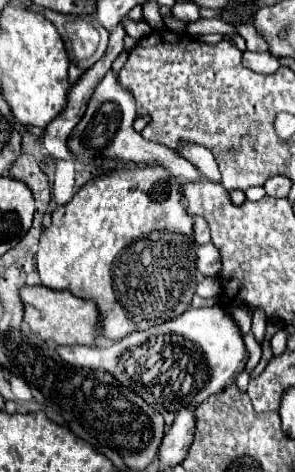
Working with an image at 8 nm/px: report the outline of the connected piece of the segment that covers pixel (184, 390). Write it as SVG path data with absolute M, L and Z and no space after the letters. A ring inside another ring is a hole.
M222 306L190 308L182 316L144 332L132 332L104 346L58 346L64 362L80 368L102 368L122 386L132 388L160 414L198 408L208 396L224 392L244 370L248 352L232 316Z

